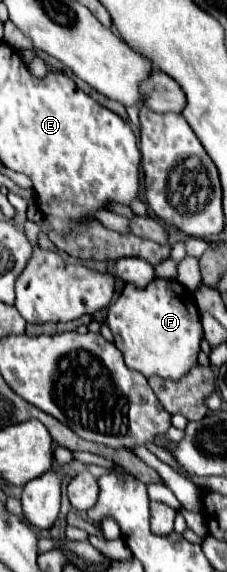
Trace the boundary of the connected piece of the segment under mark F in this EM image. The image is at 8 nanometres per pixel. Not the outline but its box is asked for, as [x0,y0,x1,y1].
[106,278,204,380]

